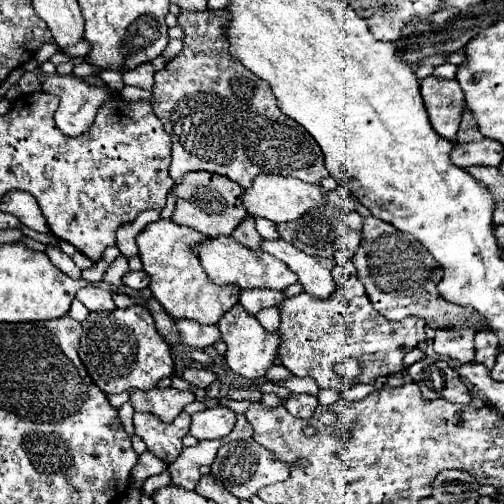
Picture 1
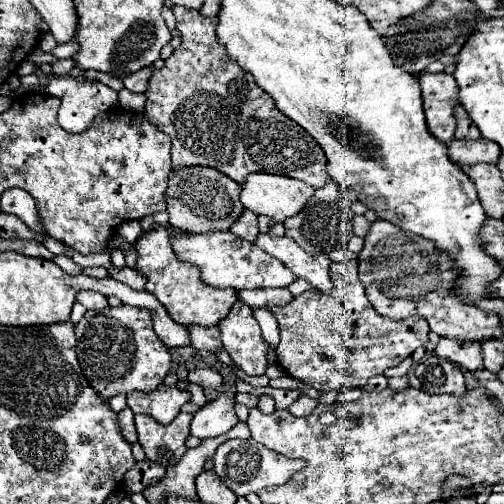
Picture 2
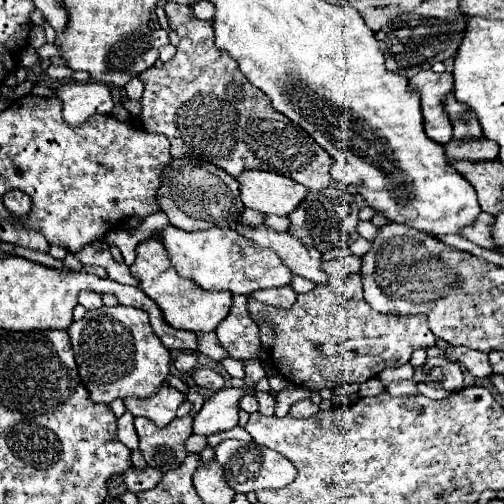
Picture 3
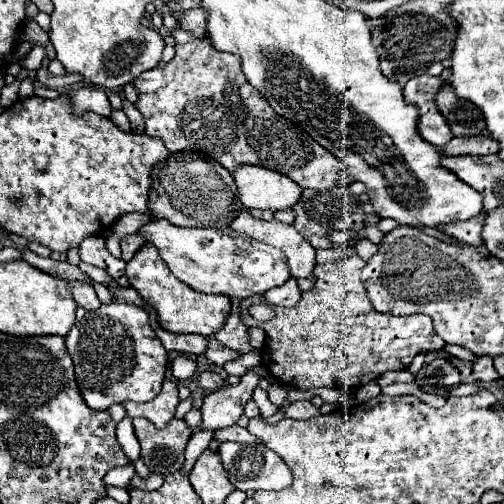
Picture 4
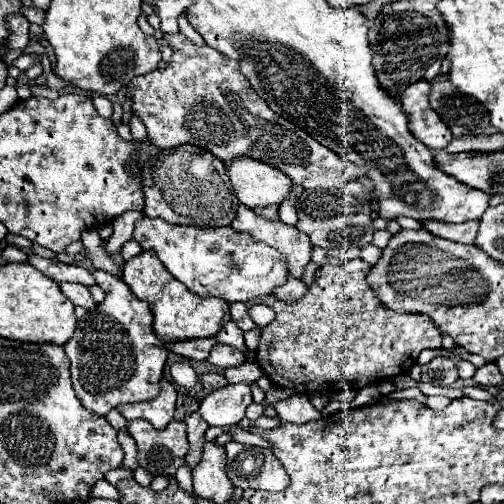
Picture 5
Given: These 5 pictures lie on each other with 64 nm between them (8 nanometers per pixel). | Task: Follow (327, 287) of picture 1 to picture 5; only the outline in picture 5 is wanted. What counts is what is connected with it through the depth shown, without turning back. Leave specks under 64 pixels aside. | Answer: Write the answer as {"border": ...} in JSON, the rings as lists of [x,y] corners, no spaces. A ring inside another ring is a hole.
{"border":[[[240,204],[236,218],[232,220],[232,228],[238,232],[250,232],[256,240],[266,242],[268,246],[284,254],[288,272],[296,278],[302,276],[304,266],[310,262],[312,244],[308,236],[302,234],[296,226],[288,226],[280,220],[268,220],[264,216],[254,214],[248,206]]]}

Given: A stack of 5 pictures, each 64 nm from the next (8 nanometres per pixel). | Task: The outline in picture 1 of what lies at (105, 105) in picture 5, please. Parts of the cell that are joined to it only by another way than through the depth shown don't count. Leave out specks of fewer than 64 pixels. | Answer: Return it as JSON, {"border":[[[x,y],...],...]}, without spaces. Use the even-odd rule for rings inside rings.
{"border":[[[58,74],[48,76],[42,84],[42,90],[60,96],[60,106],[54,114],[54,120],[68,136],[86,132],[92,126],[96,112],[116,96],[108,86],[92,86],[76,76]]]}

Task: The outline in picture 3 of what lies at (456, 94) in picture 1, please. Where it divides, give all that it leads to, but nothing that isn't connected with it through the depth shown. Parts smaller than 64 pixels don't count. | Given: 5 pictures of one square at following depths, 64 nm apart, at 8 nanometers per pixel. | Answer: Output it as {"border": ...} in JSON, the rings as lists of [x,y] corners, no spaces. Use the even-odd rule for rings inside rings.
{"border":[[[422,70],[410,78],[410,88],[420,94],[426,136],[438,144],[446,144],[452,138],[452,124],[444,112],[442,100],[454,88],[452,74]]]}

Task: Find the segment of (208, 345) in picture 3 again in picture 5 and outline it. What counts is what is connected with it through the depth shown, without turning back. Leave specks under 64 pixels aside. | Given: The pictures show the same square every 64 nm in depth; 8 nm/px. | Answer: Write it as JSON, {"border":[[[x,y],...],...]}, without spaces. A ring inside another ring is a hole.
{"border":[[[216,344],[216,348],[212,348],[210,352],[210,358],[208,358],[210,364],[218,366],[218,368],[230,368],[230,366],[240,366],[246,362],[246,356],[232,348],[232,346],[226,346],[226,344]]]}

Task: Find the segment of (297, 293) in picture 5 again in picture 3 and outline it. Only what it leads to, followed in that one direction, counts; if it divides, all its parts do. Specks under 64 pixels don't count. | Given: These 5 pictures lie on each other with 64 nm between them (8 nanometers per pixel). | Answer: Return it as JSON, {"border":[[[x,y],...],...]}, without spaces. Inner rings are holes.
{"border":[[[280,286],[280,288],[270,288],[270,290],[260,290],[260,292],[254,292],[250,298],[258,300],[258,302],[264,302],[264,304],[272,304],[272,306],[278,306],[278,308],[290,308],[298,294],[292,290],[292,286]]]}

